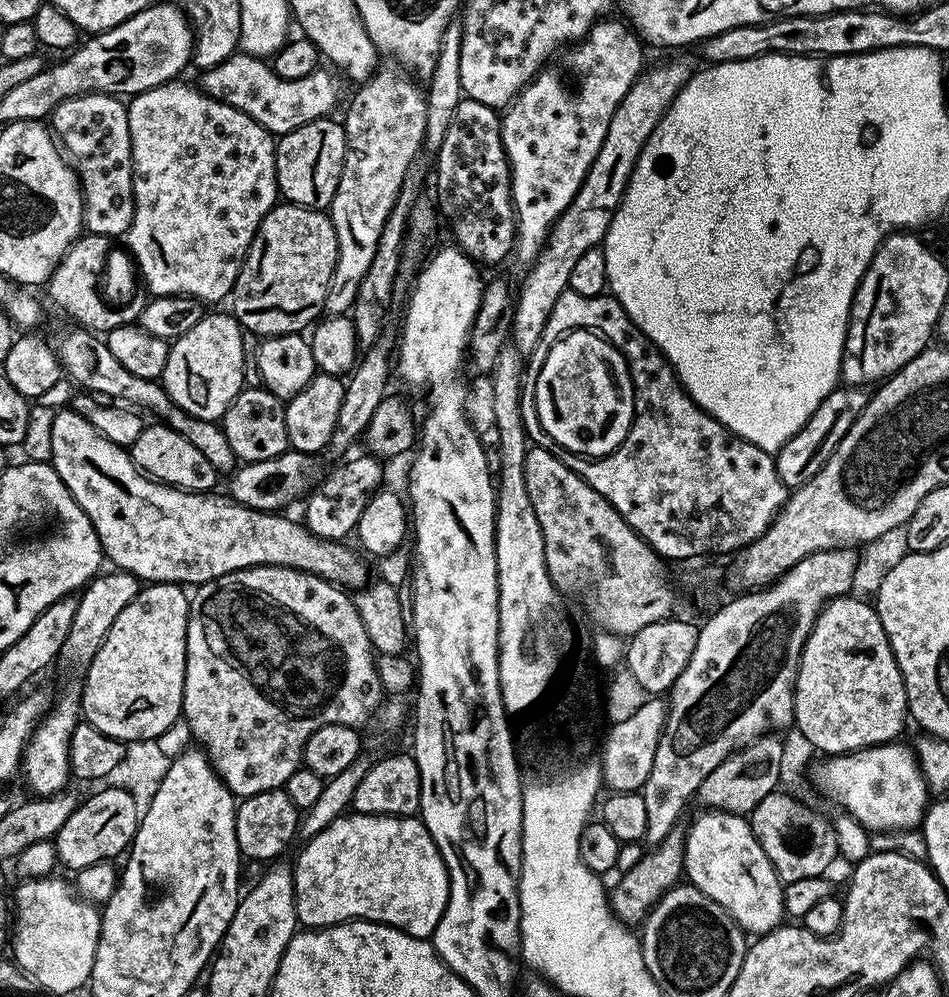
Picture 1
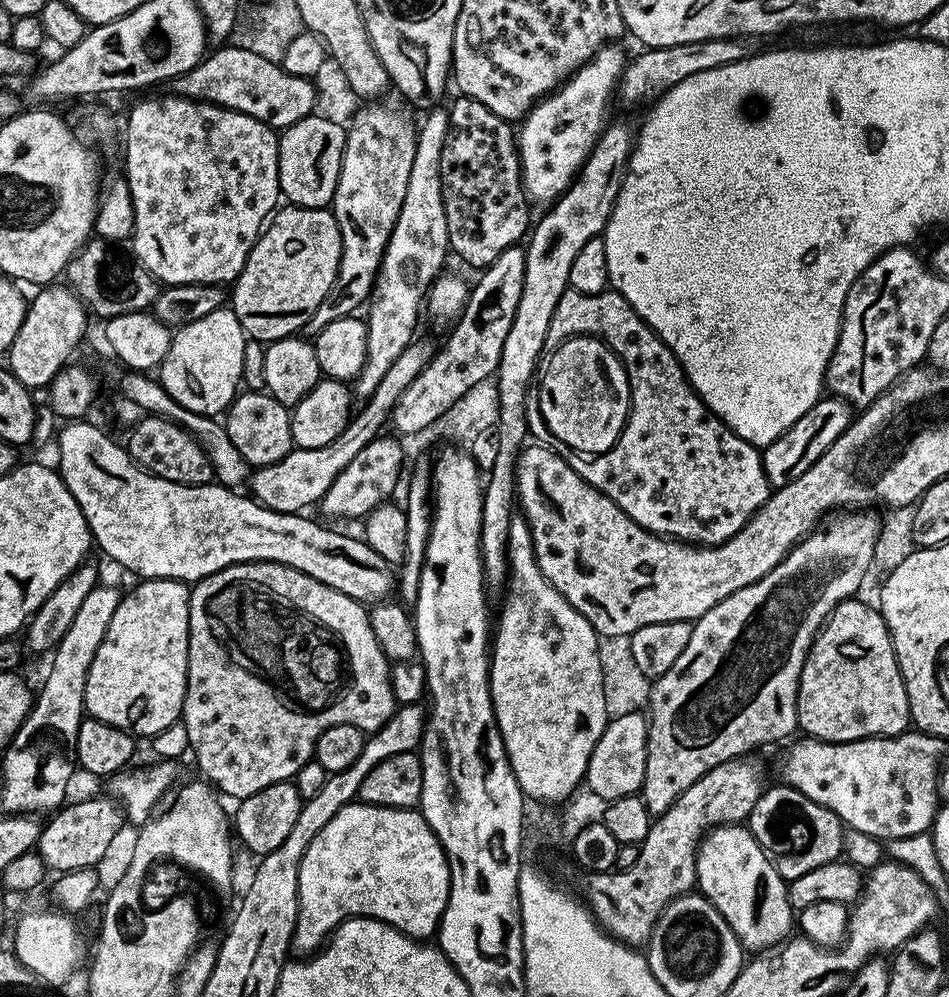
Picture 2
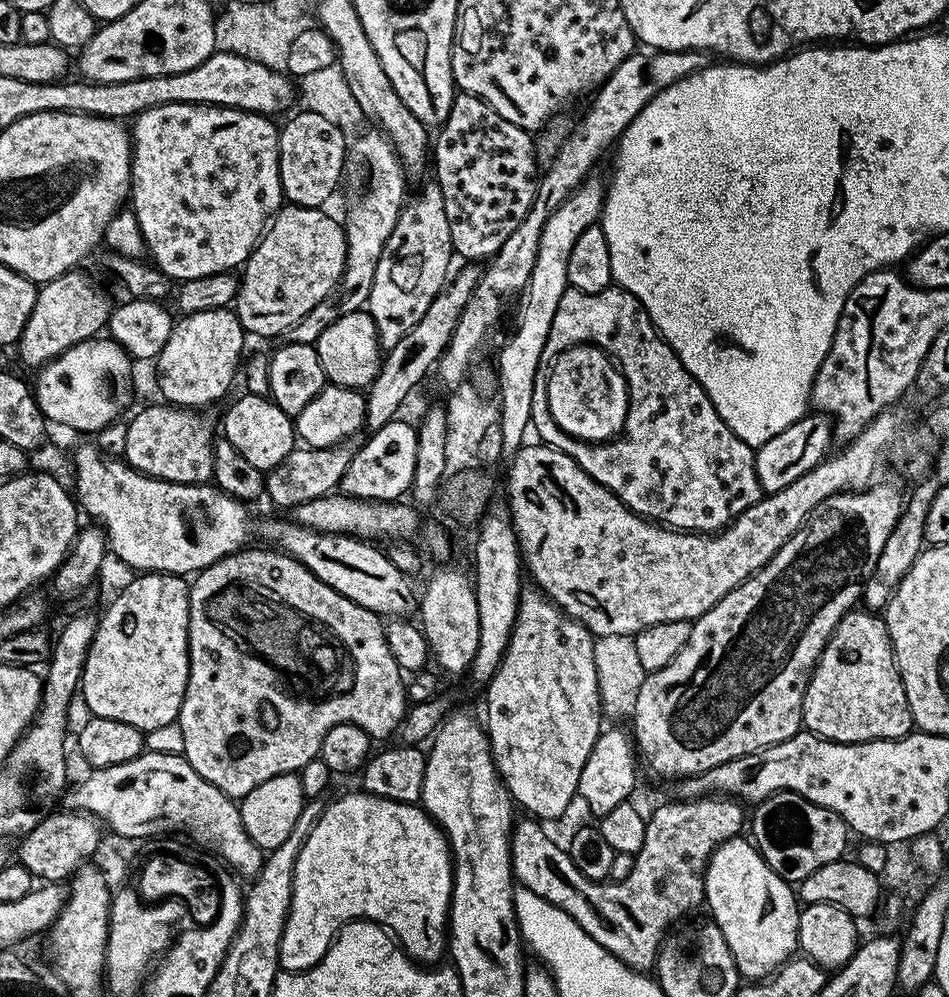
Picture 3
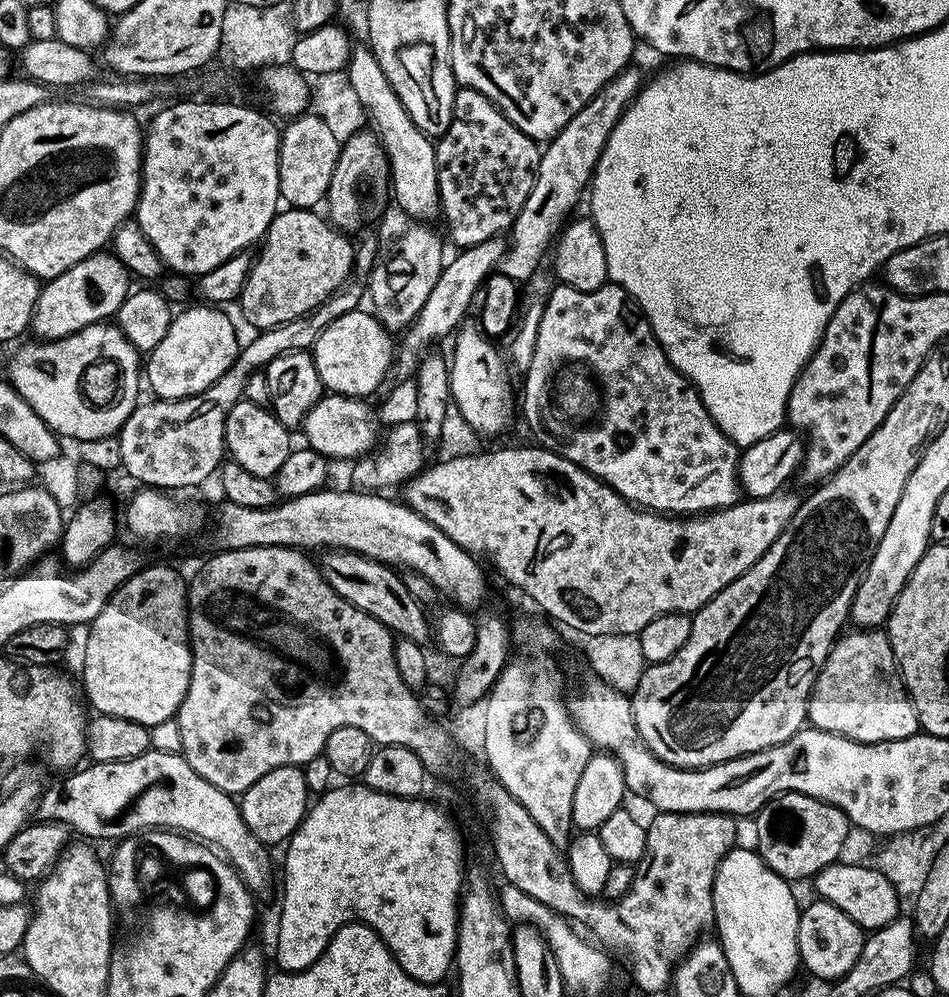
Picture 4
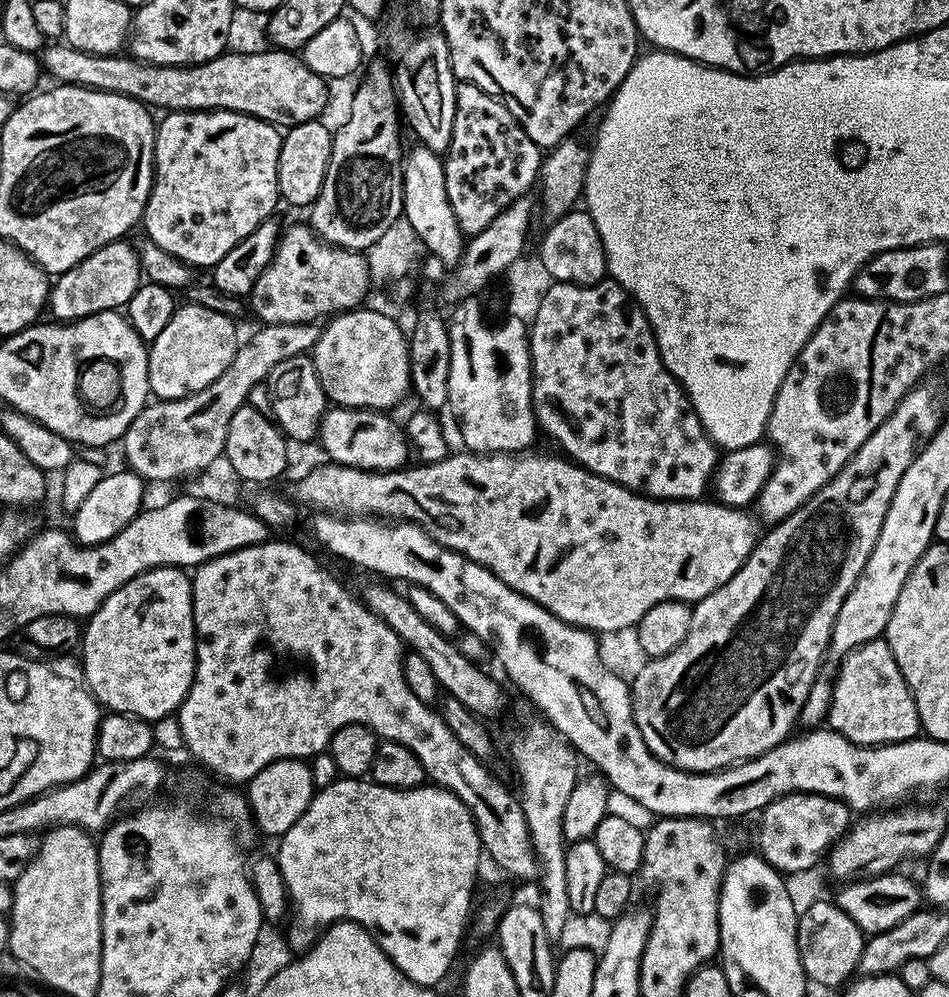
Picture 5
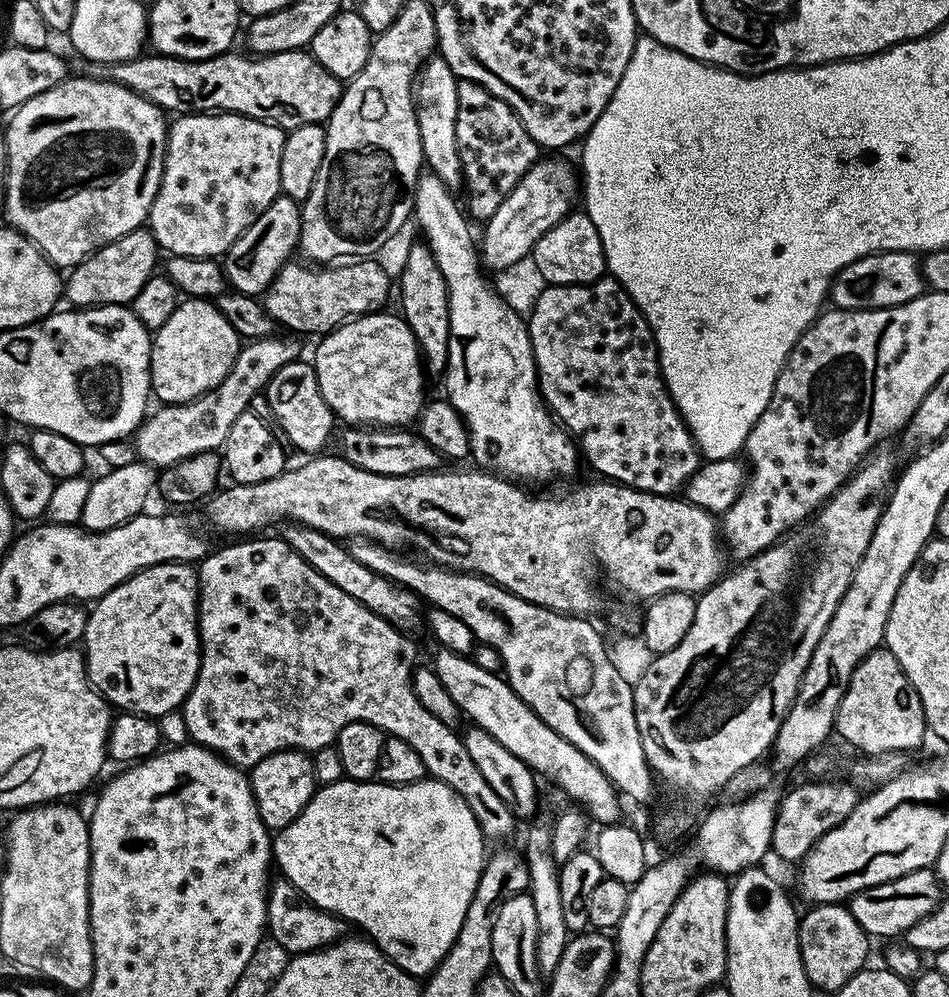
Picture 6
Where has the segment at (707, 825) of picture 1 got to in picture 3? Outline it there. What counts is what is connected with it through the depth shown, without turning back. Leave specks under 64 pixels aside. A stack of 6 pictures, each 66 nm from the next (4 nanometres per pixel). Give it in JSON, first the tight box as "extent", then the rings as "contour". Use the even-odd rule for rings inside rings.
{"extent":[704,839,801,981],"contour":[[[751,839],[727,840],[716,847],[704,871],[704,899],[745,981],[763,980],[793,959],[801,909],[797,893],[760,857]]]}

